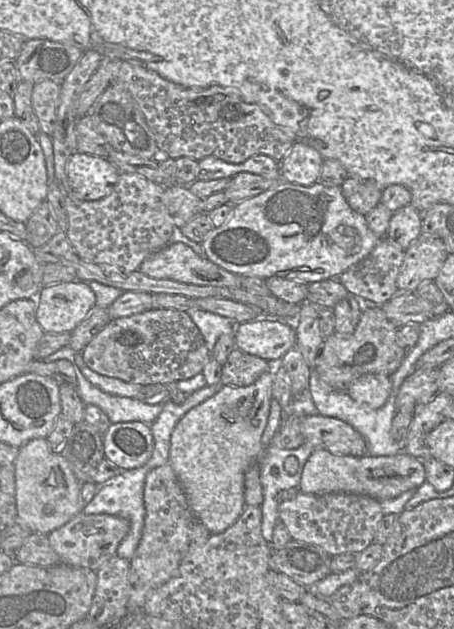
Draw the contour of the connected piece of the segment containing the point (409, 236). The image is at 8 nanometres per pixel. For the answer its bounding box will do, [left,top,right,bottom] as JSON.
[383,204,422,250]

